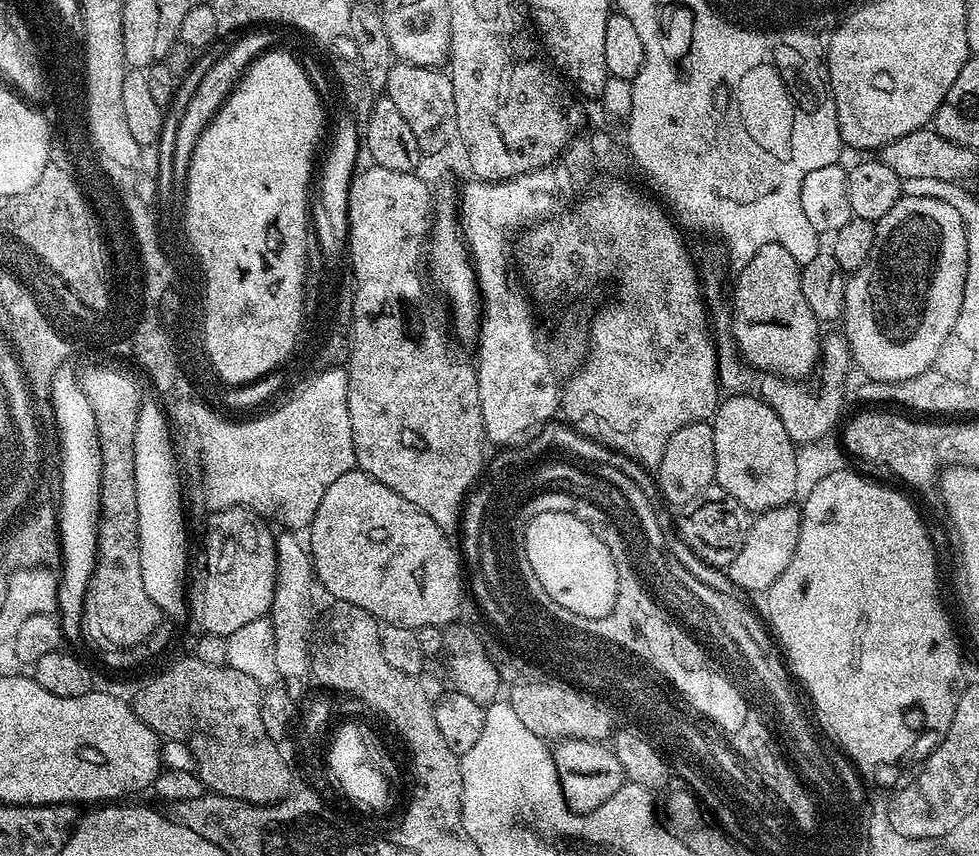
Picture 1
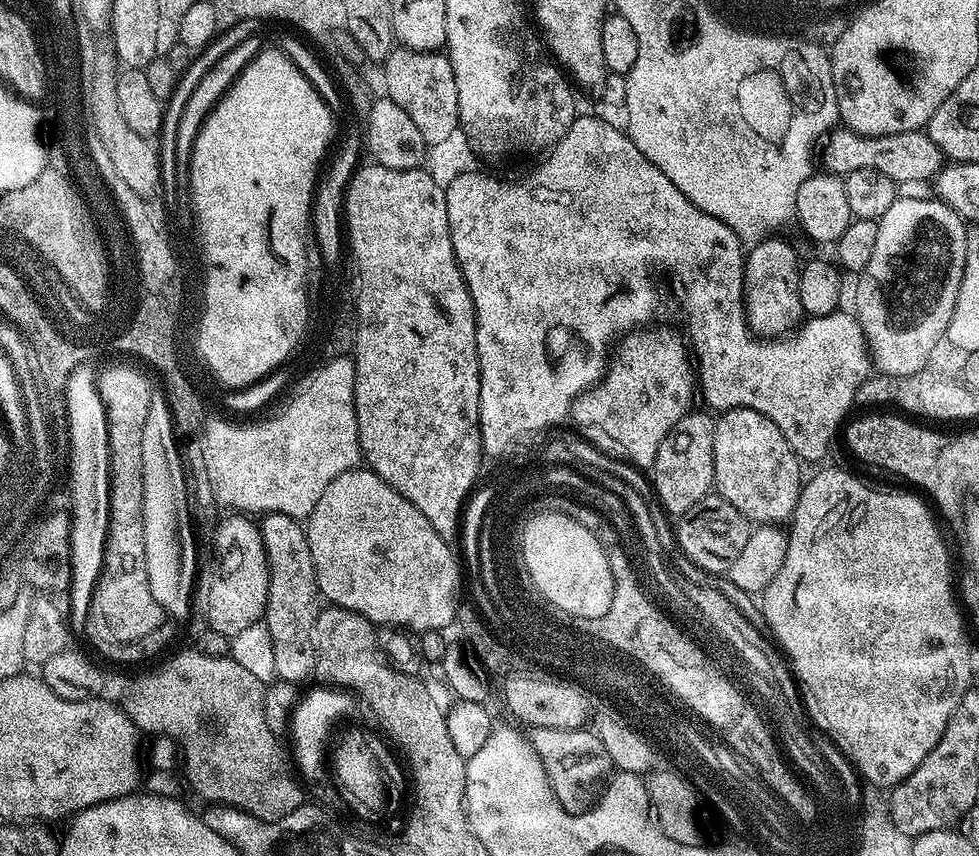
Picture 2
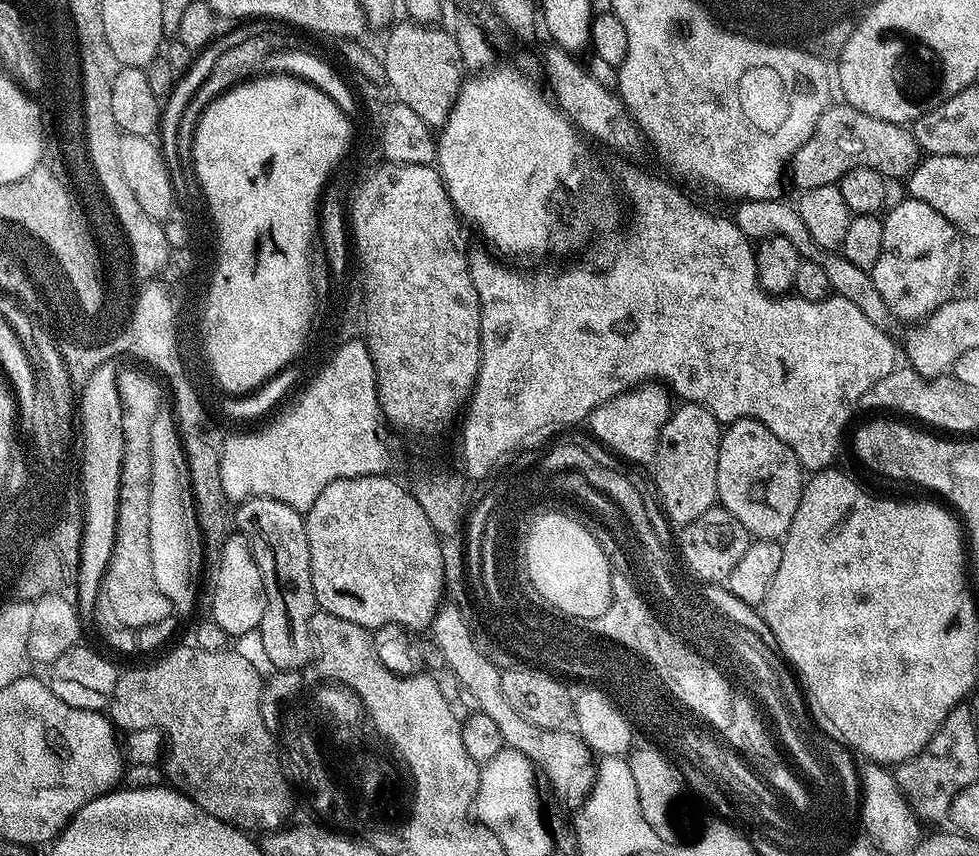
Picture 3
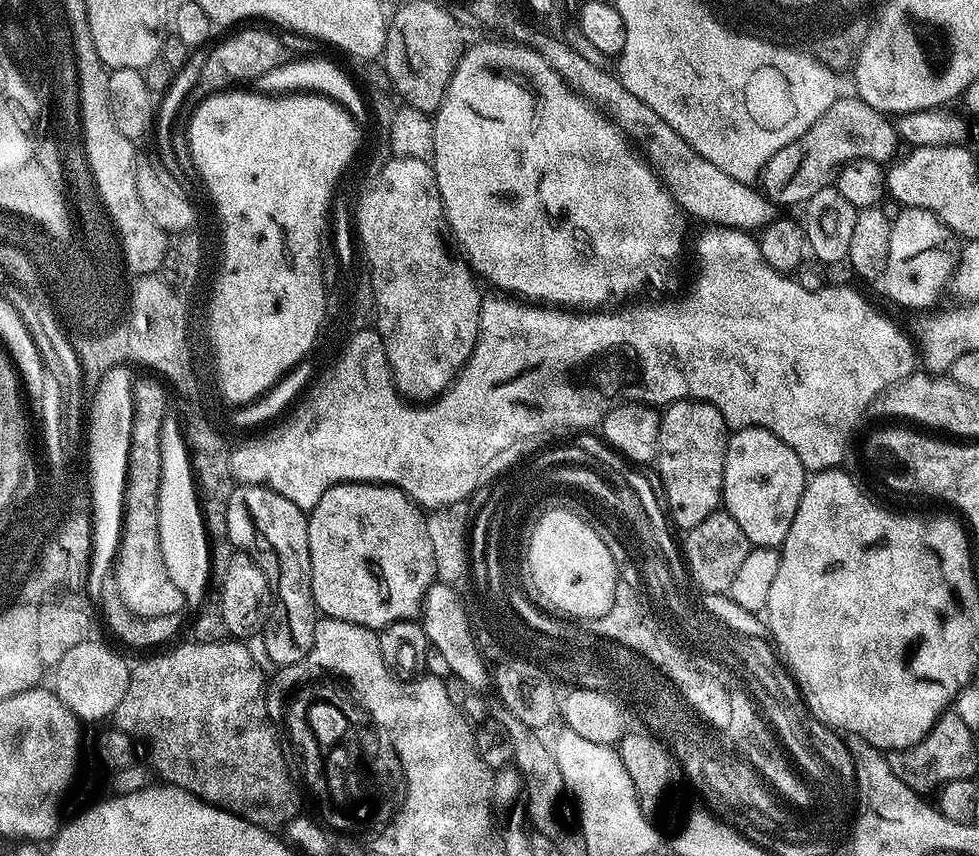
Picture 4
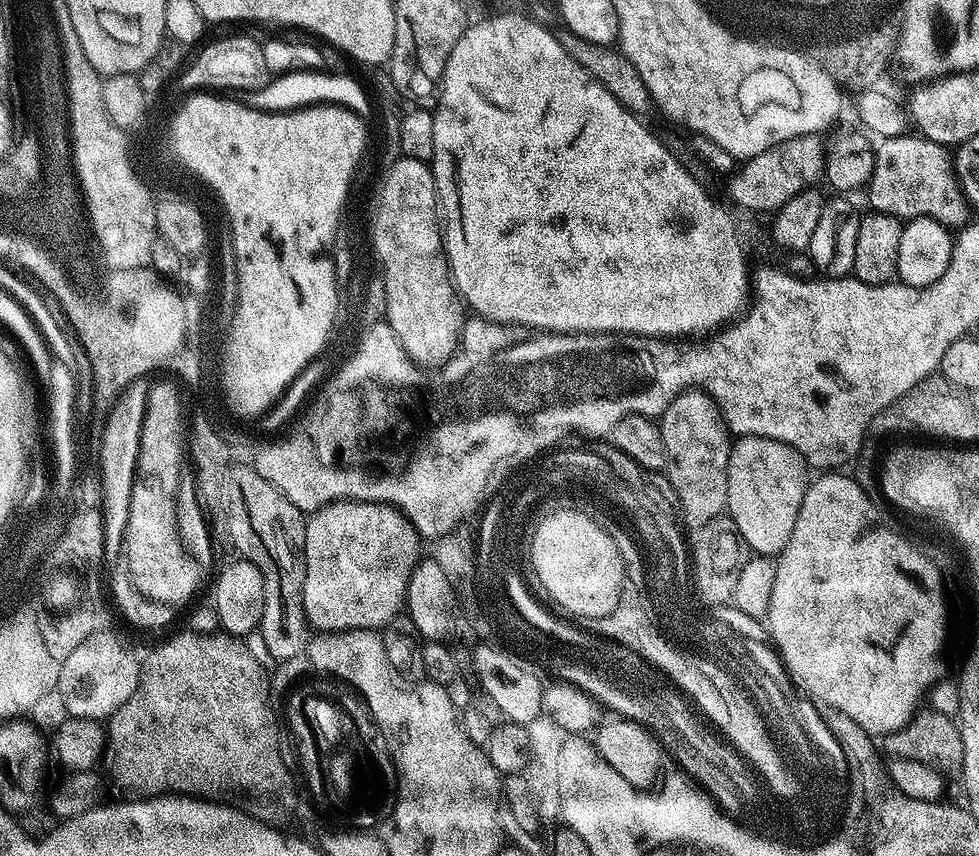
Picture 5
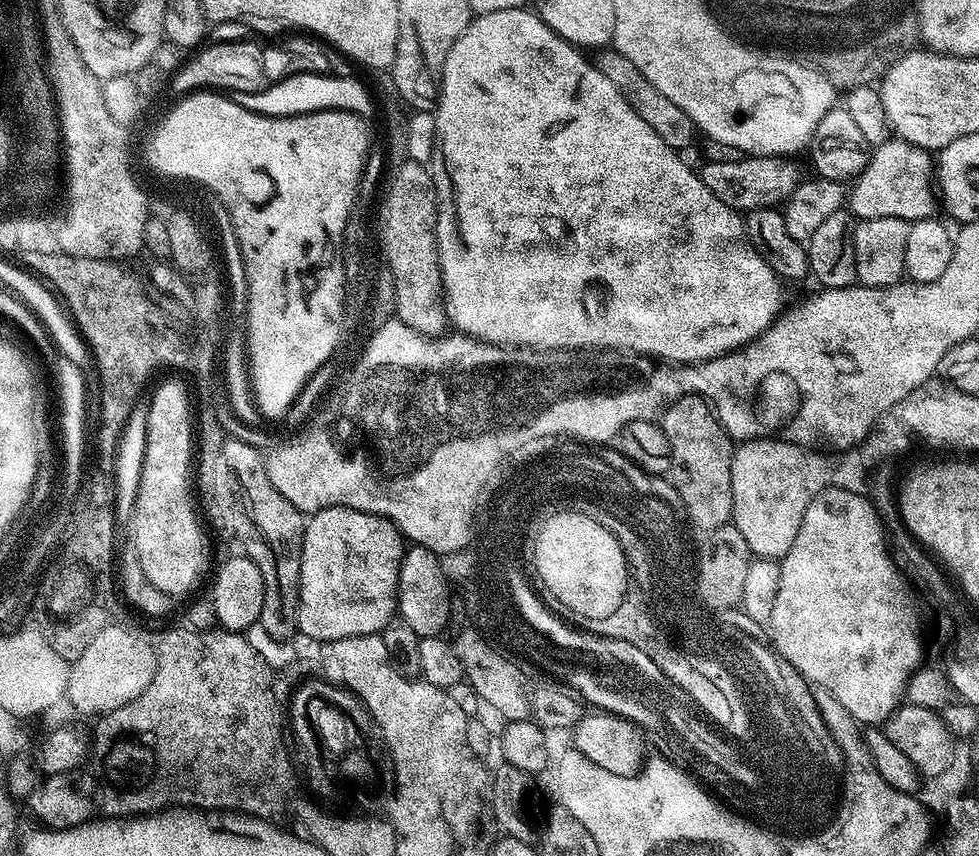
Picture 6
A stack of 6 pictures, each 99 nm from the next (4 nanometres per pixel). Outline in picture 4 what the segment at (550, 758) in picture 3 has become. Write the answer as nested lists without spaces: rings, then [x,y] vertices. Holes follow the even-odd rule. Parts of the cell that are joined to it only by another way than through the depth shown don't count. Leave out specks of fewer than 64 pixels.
[[[433,582],[424,590],[424,598],[419,621],[426,630],[429,645],[446,657],[453,676],[459,676],[469,690],[476,690],[479,684],[488,684],[490,668],[484,665],[485,657],[473,636],[473,621],[469,619],[469,609],[460,601],[461,593],[455,588]]]

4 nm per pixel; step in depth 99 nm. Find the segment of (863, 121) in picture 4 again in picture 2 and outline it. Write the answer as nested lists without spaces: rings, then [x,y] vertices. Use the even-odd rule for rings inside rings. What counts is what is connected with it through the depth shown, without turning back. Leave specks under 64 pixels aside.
[[[840,126],[827,133],[823,144],[823,171],[841,178],[849,176],[854,170],[879,170],[897,184],[918,179],[931,181],[942,167],[942,153],[924,130],[885,136],[863,136],[847,126]]]

